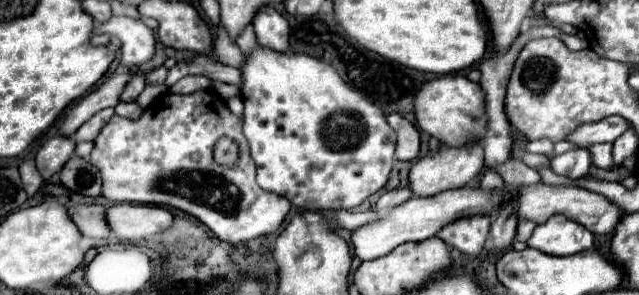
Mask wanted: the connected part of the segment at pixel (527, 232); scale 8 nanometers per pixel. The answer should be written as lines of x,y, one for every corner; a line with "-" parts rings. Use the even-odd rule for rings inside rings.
518,221
516,239
518,241
528,241
530,235
532,235
532,231
534,231
534,227
536,227
536,223
532,223
532,221

